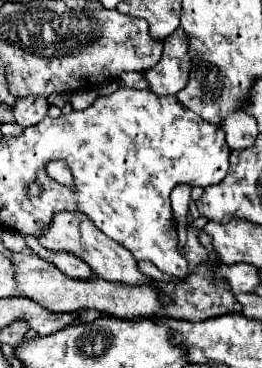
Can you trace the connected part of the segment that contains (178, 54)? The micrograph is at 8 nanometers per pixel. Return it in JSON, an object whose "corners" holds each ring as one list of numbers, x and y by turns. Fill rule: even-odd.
{"corners":[[178,27,172,35,164,39,164,53,158,65,144,73,148,81,148,91,158,97,176,95,180,89,186,87,188,75,194,63,188,55,188,41,182,27]]}

